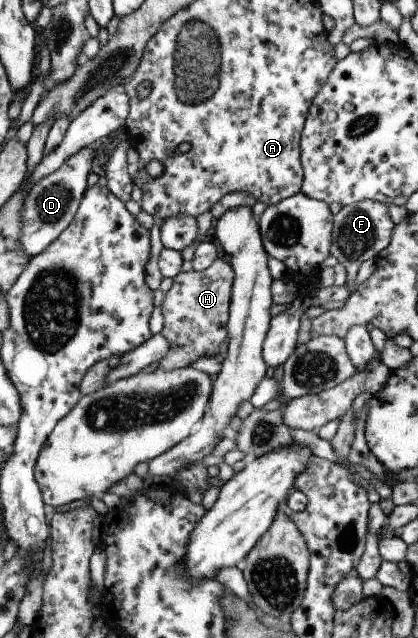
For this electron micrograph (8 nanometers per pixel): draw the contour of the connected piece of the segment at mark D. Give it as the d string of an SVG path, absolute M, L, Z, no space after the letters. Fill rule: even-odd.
M91 145L78 149L76 154L65 159L59 169L30 187L23 202L20 219L19 241L24 254L33 257L43 251L73 219L77 206L87 189L86 177L90 172L93 150Z

